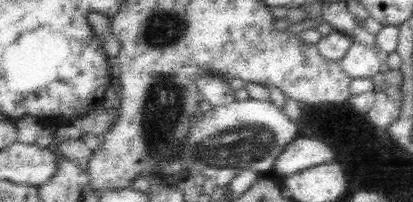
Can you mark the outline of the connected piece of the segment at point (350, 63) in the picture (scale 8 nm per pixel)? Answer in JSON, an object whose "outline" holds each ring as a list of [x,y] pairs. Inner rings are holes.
{"outline":[[[353,40],[347,54],[338,64],[352,79],[372,77],[380,72],[380,60],[377,53],[375,48]]]}

